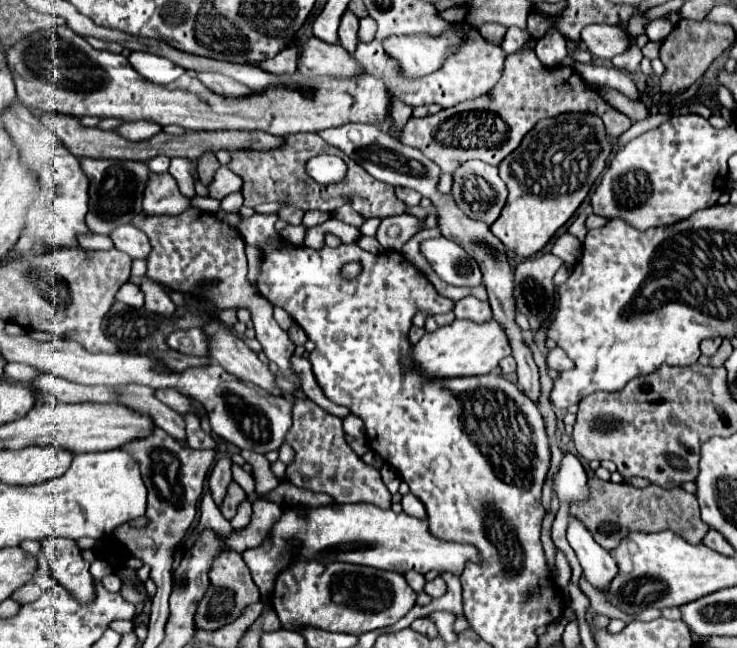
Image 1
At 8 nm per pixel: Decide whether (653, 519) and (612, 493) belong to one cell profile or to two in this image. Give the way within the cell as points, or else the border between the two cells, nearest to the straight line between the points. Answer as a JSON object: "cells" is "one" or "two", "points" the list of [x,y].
{"cells":"one","points":[[632,513]]}

